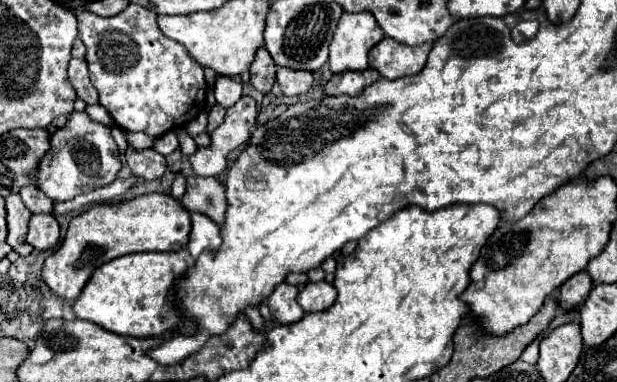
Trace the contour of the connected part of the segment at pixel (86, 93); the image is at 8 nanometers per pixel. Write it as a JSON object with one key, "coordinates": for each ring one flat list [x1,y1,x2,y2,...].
{"coordinates":[[72,59,70,61,68,79,70,79,72,87,78,93,78,99,82,99,88,105,96,105,98,103,98,95,96,95,96,89,92,87,92,83,90,83,88,67,86,67,84,59]]}

